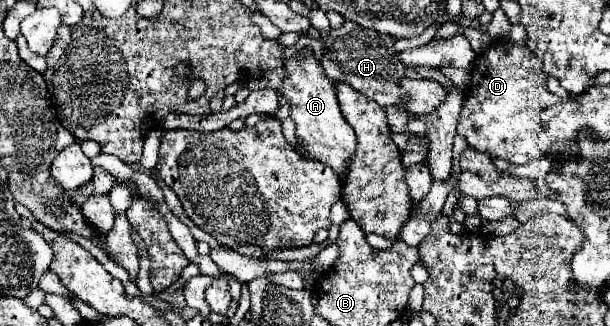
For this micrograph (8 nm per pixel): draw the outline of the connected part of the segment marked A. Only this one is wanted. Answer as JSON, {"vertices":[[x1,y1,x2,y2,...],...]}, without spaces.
{"vertices":[[312,50,306,52,306,58,300,58,300,54,292,56,286,66,286,78,280,88,280,92,290,100,290,118,296,122,296,140,298,140,298,154,308,160,322,160,322,164,328,164,340,180,344,180,352,154,356,150,356,134,350,128,350,124,344,120,336,92,332,82,326,78,320,62,314,58]]}

